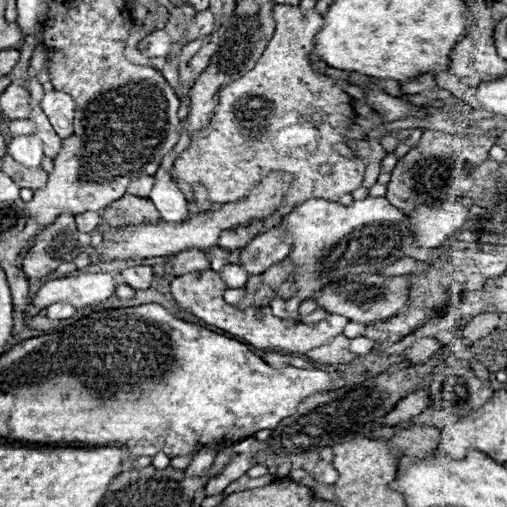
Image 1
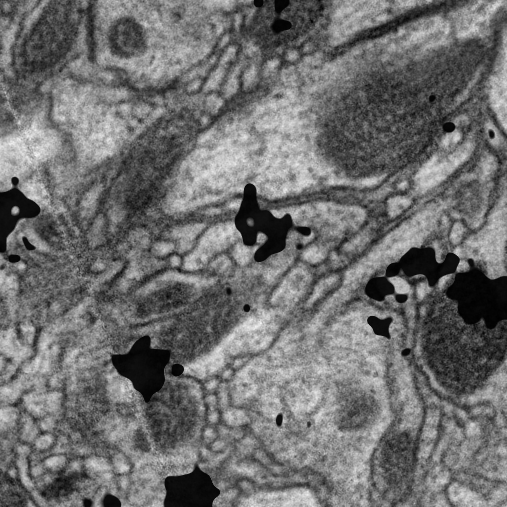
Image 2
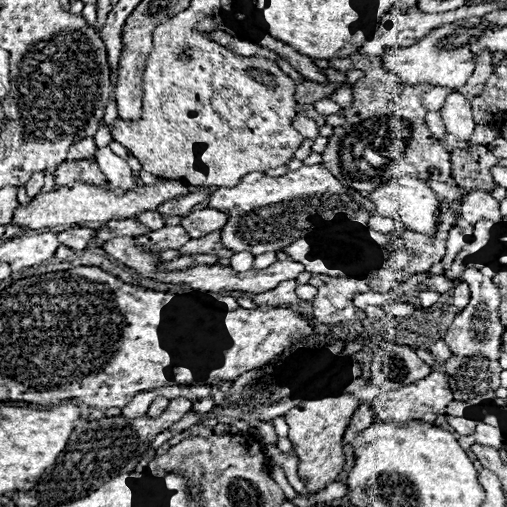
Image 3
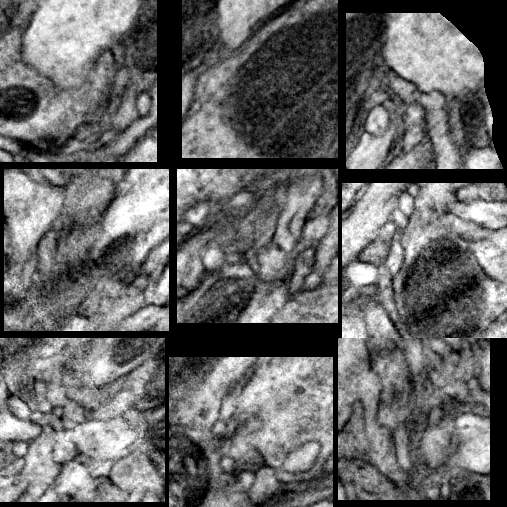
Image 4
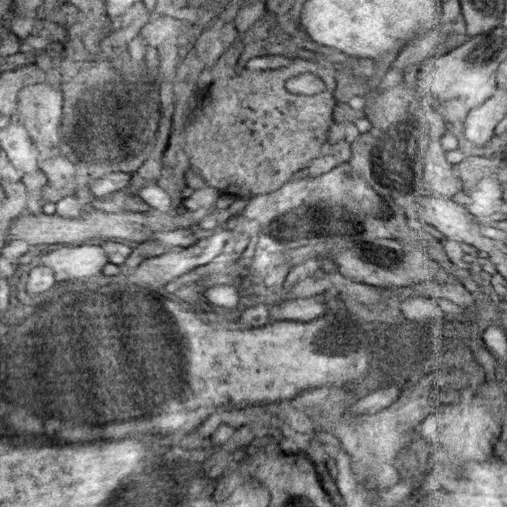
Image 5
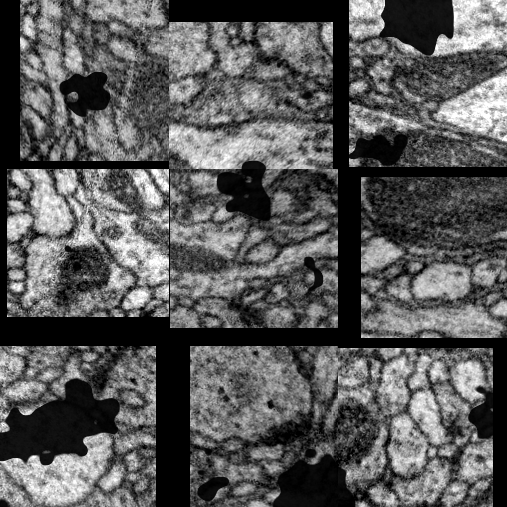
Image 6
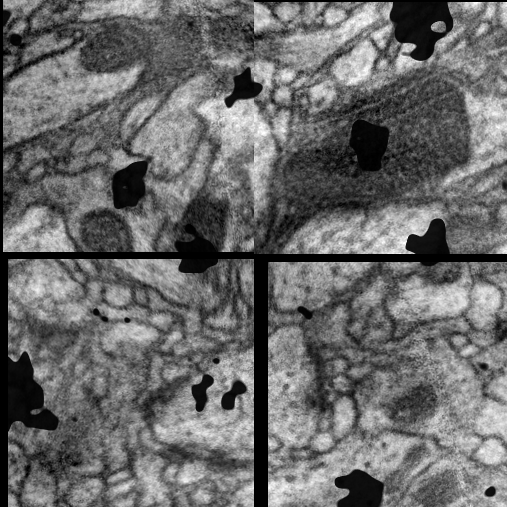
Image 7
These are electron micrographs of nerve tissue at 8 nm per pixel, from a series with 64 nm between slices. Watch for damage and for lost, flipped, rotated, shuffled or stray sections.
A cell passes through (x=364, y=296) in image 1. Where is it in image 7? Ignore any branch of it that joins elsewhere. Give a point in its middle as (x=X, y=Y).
(x=453, y=482)

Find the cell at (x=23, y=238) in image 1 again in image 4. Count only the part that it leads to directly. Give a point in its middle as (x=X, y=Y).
(x=428, y=102)

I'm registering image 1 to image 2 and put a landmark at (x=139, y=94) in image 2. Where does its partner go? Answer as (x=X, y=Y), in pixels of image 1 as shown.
(x=311, y=483)

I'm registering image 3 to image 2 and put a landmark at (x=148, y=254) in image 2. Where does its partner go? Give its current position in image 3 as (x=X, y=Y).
(x=326, y=294)

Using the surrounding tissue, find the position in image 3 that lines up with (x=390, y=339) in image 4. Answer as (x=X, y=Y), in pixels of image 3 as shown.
(x=122, y=56)

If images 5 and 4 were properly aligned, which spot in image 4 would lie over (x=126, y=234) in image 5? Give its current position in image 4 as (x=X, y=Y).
(x=350, y=222)

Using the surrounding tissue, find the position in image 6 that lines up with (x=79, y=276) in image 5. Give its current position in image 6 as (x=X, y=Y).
(x=449, y=267)

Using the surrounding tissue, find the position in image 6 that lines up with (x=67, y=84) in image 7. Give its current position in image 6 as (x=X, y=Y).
(x=214, y=168)

